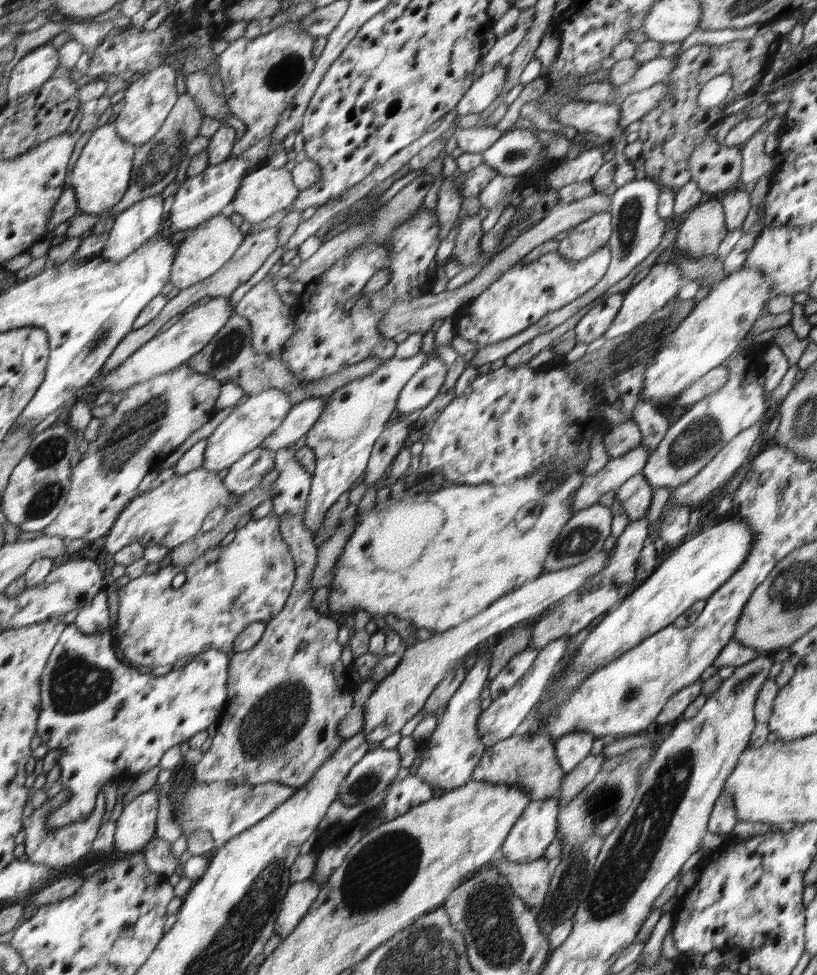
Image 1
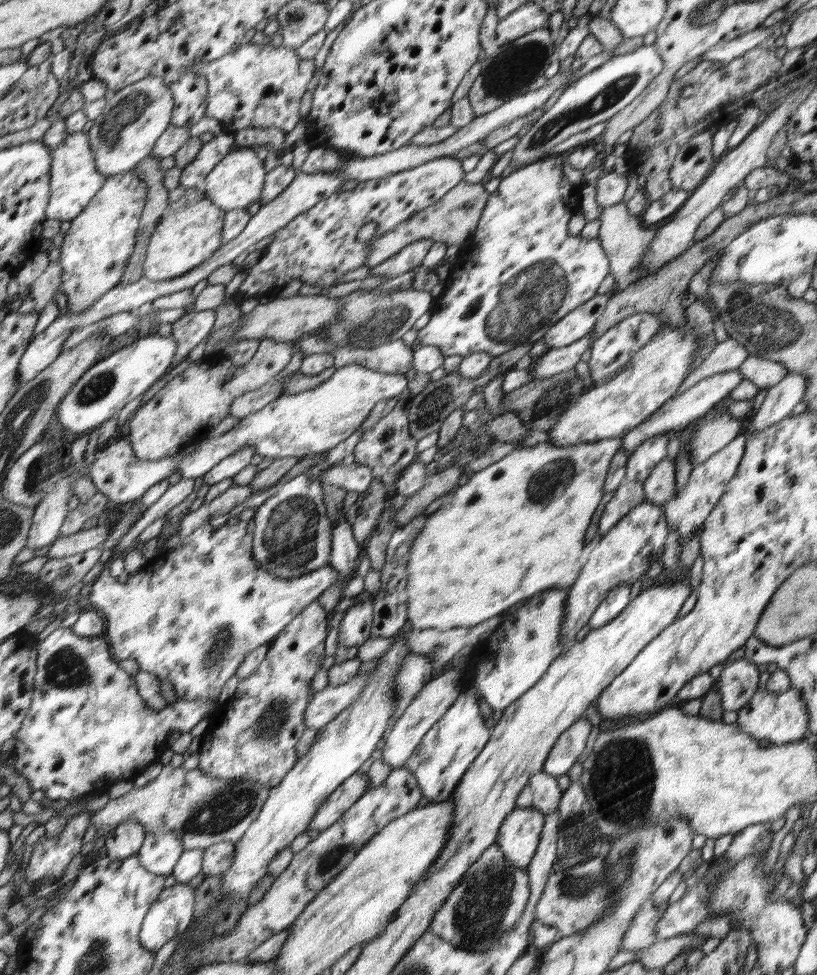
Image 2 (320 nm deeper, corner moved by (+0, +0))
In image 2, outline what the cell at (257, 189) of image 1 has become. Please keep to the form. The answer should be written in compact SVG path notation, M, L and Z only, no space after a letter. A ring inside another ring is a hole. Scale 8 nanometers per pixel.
M235 148L205 176L201 189L210 202L222 210L229 211L234 208L247 210L248 204L252 204L256 198L261 197L262 184L264 184L264 168L262 168L262 160L258 160L254 148Z

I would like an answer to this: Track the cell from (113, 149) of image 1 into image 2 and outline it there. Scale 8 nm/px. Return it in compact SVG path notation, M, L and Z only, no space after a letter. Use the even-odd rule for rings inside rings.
M88 129L71 134L60 146L53 149L53 155L52 198L47 210L48 219L61 218L72 221L102 192L102 188L108 184L109 176L98 170L97 155L92 150Z

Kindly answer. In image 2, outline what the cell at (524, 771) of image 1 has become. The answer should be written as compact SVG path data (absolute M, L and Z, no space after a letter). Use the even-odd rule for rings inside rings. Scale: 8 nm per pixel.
M543 770L535 774L518 798L518 806L535 808L548 816L557 810L561 802L562 790L558 787L557 777Z

